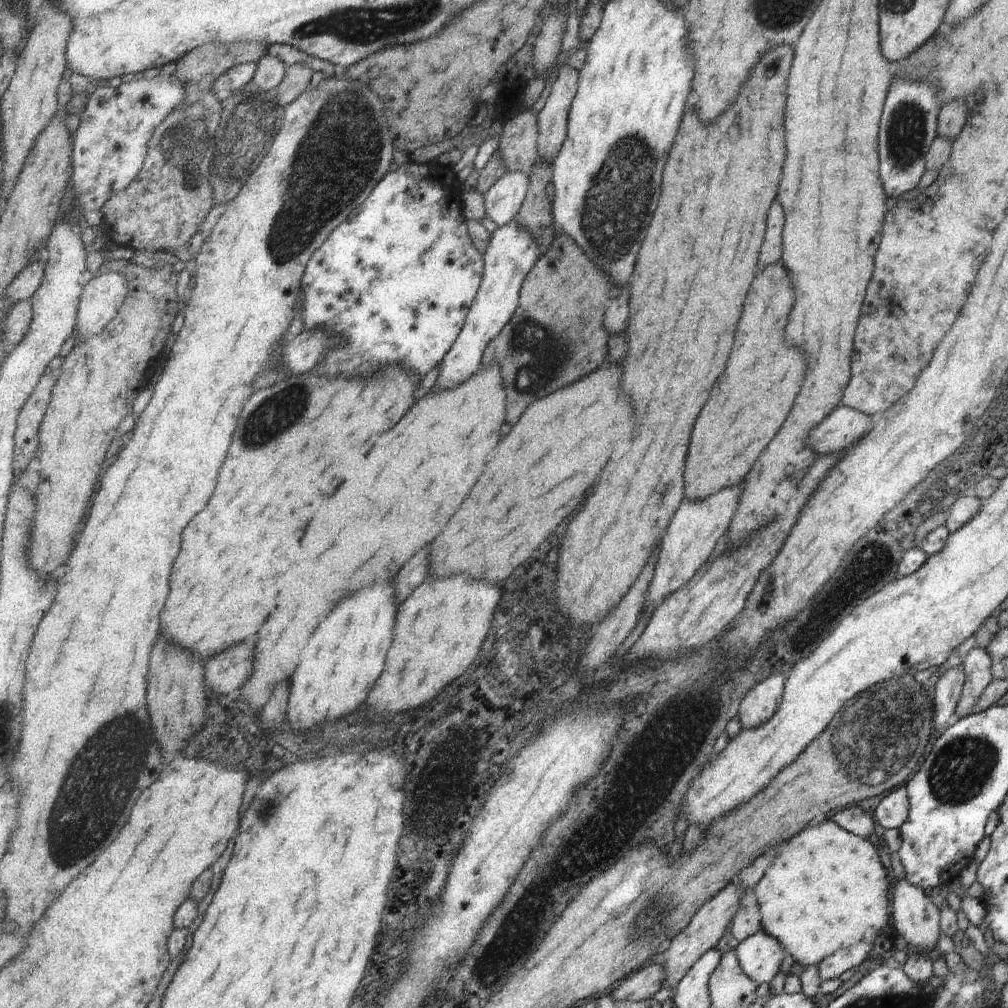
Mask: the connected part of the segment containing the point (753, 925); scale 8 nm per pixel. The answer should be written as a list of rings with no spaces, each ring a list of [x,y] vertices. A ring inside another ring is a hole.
[[[747,889],[740,900],[739,911],[731,921],[734,938],[740,943],[761,931],[760,910],[752,889]]]

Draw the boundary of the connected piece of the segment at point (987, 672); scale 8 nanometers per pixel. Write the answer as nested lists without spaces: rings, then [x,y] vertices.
[[[975,645],[962,657],[964,683],[953,721],[972,715],[972,708],[978,702],[982,692],[994,681],[992,678],[992,660],[987,652]]]

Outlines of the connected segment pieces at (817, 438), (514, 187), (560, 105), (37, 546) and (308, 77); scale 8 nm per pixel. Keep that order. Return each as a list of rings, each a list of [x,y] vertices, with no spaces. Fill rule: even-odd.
[[[840,406],[808,436],[808,444],[818,454],[838,454],[864,439],[872,430],[874,421],[870,415]]]
[[[522,171],[506,172],[485,196],[488,217],[498,227],[514,223],[531,187],[531,175]]]
[[[561,61],[562,68],[560,73],[554,72],[554,86],[550,91],[550,96],[546,102],[539,107],[539,127],[541,130],[539,138],[539,159],[537,164],[540,165],[543,161],[554,163],[559,157],[559,154],[564,148],[567,141],[570,124],[571,124],[571,110],[579,93],[579,84],[581,81],[581,71],[570,68],[567,62]]]
[[[132,263],[121,272],[126,274],[130,284],[126,305],[100,336],[76,344],[63,360],[63,366],[58,372],[58,384],[54,388],[54,399],[40,430],[41,451],[37,467],[42,480],[36,493],[36,500],[40,502],[38,514],[34,518],[28,556],[32,568],[36,568],[44,578],[50,578],[72,556],[76,548],[76,528],[82,524],[96,494],[96,484],[112,443],[118,436],[122,422],[132,414],[136,398],[150,386],[157,367],[165,359],[164,346],[175,328],[176,319],[182,313],[178,309],[180,275],[172,264],[165,264],[160,270],[152,270]]]
[[[296,63],[289,65],[286,78],[275,90],[279,104],[286,108],[299,96],[302,96],[308,90],[308,86],[312,84],[312,76],[314,76],[314,71],[308,64]]]

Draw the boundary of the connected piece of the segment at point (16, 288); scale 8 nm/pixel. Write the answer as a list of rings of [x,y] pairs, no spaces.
[[[44,259],[36,264],[31,264],[23,274],[8,288],[6,296],[12,300],[12,304],[20,304],[26,300],[32,300],[46,278],[47,261]]]

